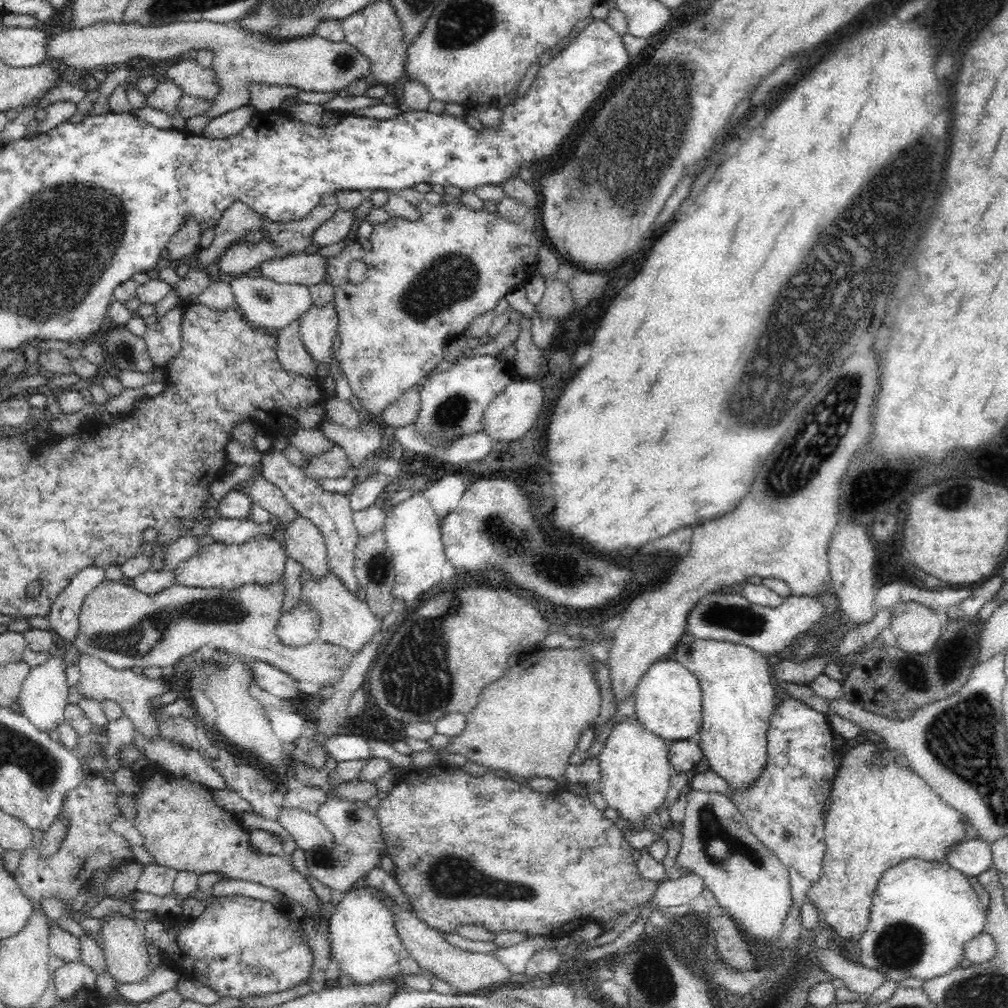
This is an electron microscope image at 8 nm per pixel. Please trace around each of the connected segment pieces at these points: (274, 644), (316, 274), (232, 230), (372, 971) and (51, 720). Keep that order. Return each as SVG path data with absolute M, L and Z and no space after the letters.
M108 578L92 590L84 599L79 616L79 633L75 648L80 653L90 654L104 661L114 670L123 671L134 666L138 668L173 666L182 658L197 652L199 648L210 646L222 652L231 653L244 660L262 660L289 674L294 680L316 684L327 694L342 678L350 664L352 653L338 645L325 643L322 640L306 644L306 646L286 646L277 635L277 624L284 614L285 584L284 578L266 587L258 584L244 584L237 589L200 589L184 588L173 585L153 595L142 594L132 586L125 586L121 581L110 581Z
M292 254L272 258L259 264L256 273L278 284L301 284L310 287L322 282L326 276L326 262L318 255Z
M236 201L220 217L219 223L214 230L214 239L207 249L198 248L197 262L200 269L208 269L208 265L220 259L227 248L236 243L246 241L250 232L258 232L264 235L263 220L260 215L254 213L246 204Z
M364 887L347 891L338 907L332 909L326 922L329 935L330 960L337 964L338 977L335 980L348 980L352 985L362 985L385 978L390 966L398 963L402 950L400 939L394 931L392 913L372 897Z
M52 651L52 655L54 657L50 657L44 664L30 668L16 700L20 708L18 715L26 717L38 731L48 734L52 730L57 730L59 724L64 723L64 711L69 705L67 701L69 686L64 676L66 665L62 661L60 653L57 654L55 651Z

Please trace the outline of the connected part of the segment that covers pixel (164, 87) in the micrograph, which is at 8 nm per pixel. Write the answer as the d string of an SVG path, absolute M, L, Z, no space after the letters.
M172 81L158 83L156 87L145 96L145 107L170 115L176 127L183 128L185 118L178 114L179 101L182 91Z

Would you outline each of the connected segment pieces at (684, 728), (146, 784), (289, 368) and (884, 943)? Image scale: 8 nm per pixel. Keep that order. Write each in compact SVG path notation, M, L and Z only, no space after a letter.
M663 659L644 673L634 692L635 718L648 732L672 741L692 740L702 726L702 691L698 679L678 661Z
M155 769L150 780L140 780L140 794L136 797L138 816L135 825L144 837L145 849L156 857L157 866L166 866L177 871L195 872L196 874L220 873L228 879L246 880L274 888L284 894L288 900L299 902L309 914L318 914L318 897L302 874L298 873L285 855L261 856L250 847L250 835L237 821L237 816L221 810L214 801L208 788L197 786L193 782L179 780L172 774L165 774Z
M299 322L290 324L276 335L277 360L280 367L294 376L318 378L315 364L306 353L299 334Z
M910 858L886 869L872 894L866 930L858 938L860 965L882 973L884 980L898 983L906 978L920 978L924 982L957 970L965 958L966 943L983 932L986 922L987 914L972 888L970 877L944 861Z

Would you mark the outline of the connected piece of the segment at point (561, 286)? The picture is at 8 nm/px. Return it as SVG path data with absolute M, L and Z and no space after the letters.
M557 278L545 282L545 292L541 302L536 305L538 318L555 319L560 322L575 308L567 283Z

